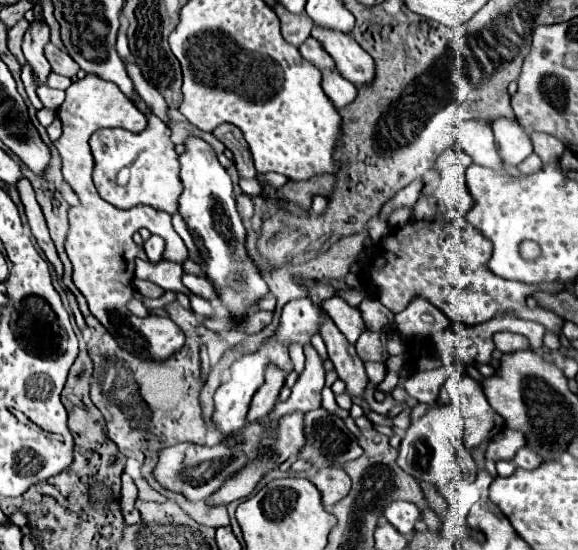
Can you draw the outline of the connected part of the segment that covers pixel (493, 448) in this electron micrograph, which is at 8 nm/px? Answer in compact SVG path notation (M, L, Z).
M505 428L503 432L499 432L487 446L487 452L485 452L485 470L495 478L497 472L495 472L495 464L499 460L511 460L515 456L515 452L519 448L525 446L525 436L523 432L517 432L517 430L511 430L511 428Z

